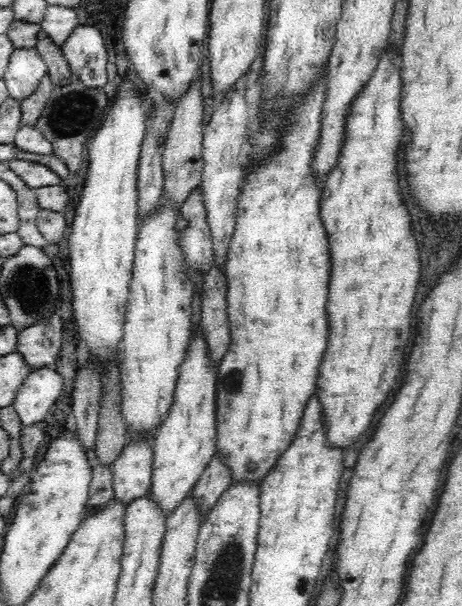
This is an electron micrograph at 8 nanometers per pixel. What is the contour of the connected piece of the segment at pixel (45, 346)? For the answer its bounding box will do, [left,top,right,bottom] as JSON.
[16,311,64,371]

